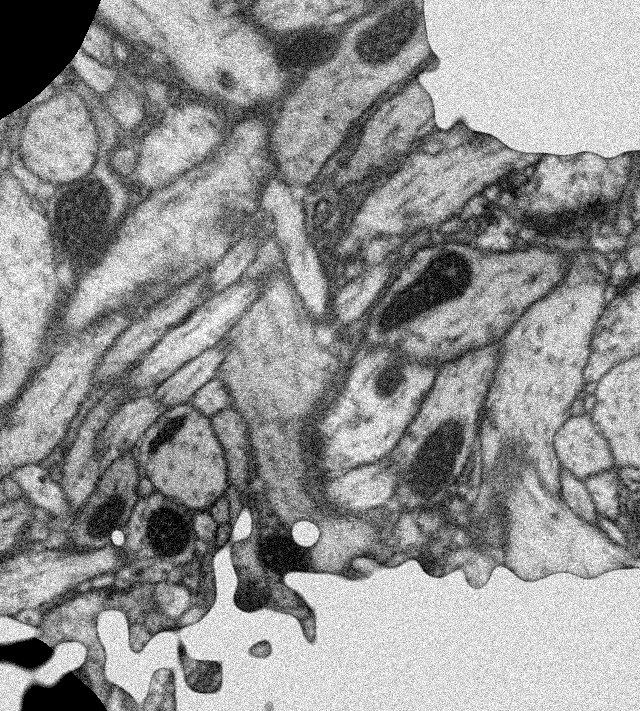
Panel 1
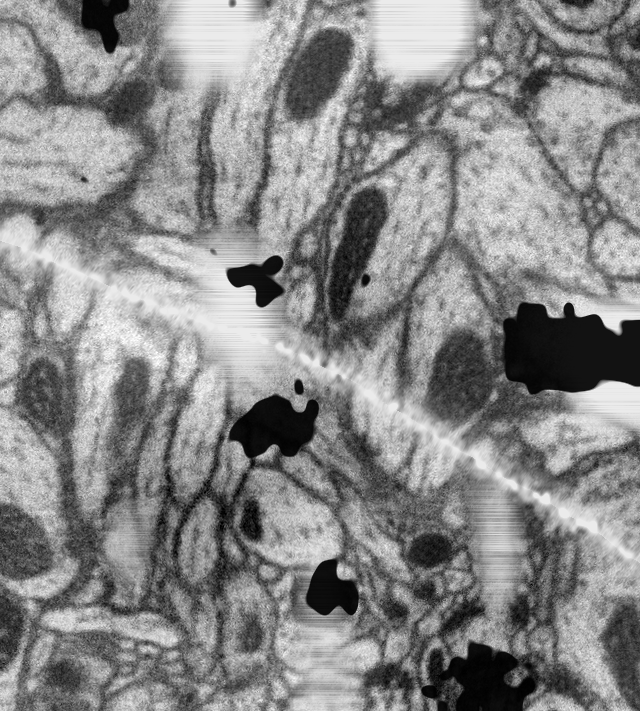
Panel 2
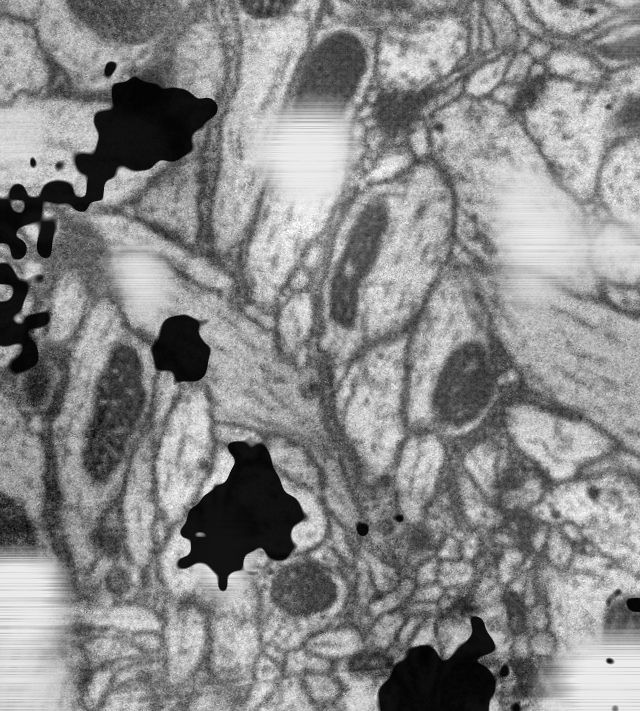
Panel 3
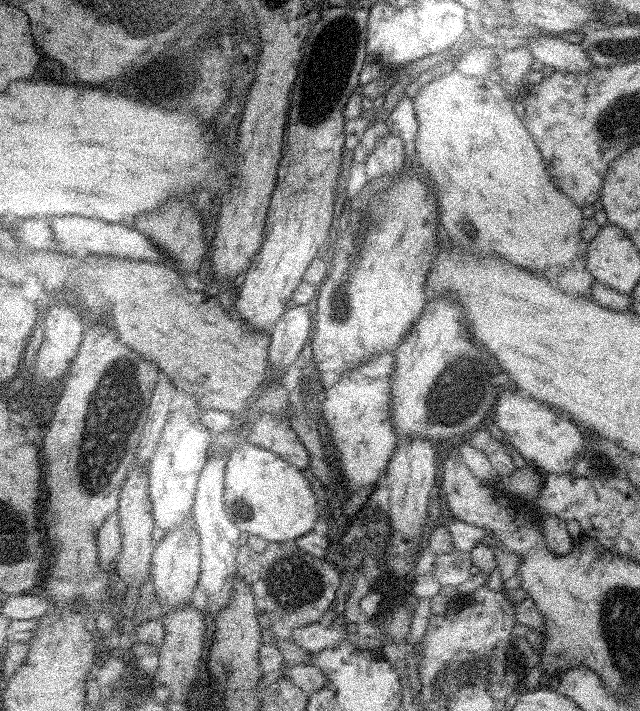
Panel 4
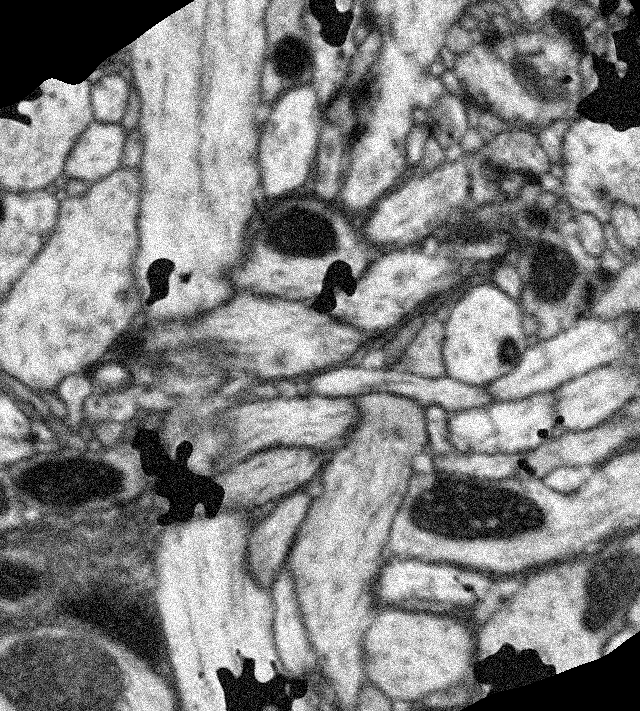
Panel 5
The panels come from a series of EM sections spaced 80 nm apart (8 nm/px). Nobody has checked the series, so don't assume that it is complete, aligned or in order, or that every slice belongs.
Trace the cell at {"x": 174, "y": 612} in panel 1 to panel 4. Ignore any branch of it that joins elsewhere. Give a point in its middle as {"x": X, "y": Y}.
{"x": 315, "y": 638}

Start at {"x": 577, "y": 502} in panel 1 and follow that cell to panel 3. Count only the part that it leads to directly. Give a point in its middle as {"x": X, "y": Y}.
{"x": 631, "y": 300}

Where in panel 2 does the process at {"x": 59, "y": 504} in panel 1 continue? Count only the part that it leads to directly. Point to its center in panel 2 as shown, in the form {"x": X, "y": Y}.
{"x": 149, "y": 627}

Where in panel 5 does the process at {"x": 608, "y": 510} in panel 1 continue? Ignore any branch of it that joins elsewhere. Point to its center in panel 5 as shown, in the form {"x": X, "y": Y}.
{"x": 111, "y": 98}

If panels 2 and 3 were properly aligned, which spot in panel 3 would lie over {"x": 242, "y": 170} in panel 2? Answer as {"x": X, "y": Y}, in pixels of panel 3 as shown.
{"x": 248, "y": 168}

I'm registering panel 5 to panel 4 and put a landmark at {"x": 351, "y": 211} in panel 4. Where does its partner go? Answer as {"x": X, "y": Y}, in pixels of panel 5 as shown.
{"x": 184, "y": 391}

